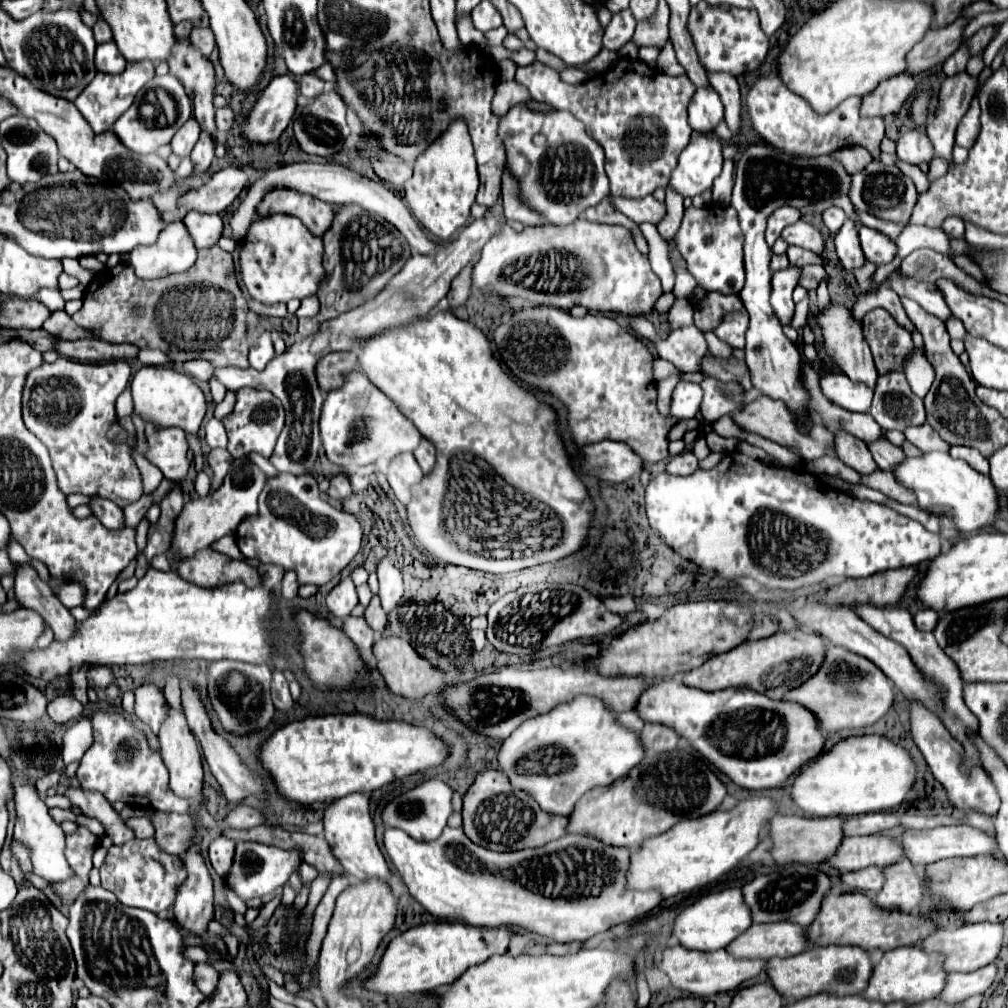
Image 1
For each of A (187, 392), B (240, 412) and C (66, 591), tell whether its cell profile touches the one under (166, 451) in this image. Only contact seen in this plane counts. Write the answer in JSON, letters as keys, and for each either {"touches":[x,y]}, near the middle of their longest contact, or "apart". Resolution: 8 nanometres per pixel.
{"A":{"touches":[168,427]},"B":"apart","C":"apart"}

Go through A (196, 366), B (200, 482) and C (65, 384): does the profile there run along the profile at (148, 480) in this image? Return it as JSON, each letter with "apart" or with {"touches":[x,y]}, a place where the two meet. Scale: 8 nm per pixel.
{"A":"apart","B":"apart","C":{"touches":[138,470]}}

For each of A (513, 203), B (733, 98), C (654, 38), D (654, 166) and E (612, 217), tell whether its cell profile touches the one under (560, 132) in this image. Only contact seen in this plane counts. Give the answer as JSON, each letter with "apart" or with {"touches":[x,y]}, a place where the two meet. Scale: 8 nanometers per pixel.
{"A":{"touches":[525,198]},"B":"apart","C":"apart","D":{"touches":[594,141]},"E":{"touches":[593,205]}}

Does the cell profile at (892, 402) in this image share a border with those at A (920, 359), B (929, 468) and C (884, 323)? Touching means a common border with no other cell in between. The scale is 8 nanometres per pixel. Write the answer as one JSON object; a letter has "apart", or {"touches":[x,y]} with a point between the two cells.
{"A":{"touches":[910,386]},"B":"apart","C":{"touches":[889,370]}}

